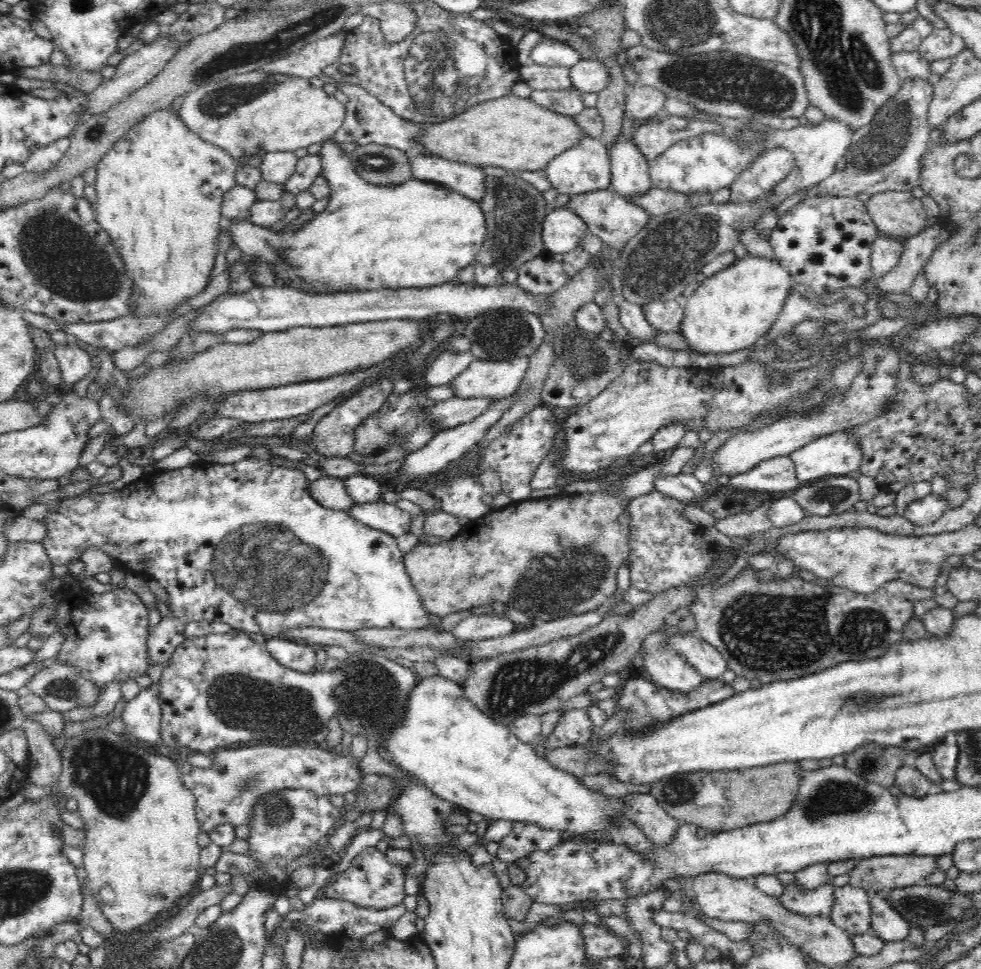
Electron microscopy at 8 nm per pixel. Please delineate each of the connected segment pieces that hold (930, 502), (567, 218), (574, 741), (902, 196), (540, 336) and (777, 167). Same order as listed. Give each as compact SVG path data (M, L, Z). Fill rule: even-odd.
M927 494L919 499L914 499L904 510L904 517L914 526L934 524L950 509L950 502L946 495Z
M562 205L544 216L543 246L552 254L574 250L587 232L587 224L567 205Z
M586 708L566 711L556 728L551 731L545 747L551 750L563 747L586 747L591 742L592 723Z
M908 191L879 192L871 195L865 205L873 223L886 235L911 237L936 222L926 221L922 202Z
M512 308L494 309L470 319L464 328L464 337L472 343L470 352L478 360L502 361L519 356L531 357L544 342L544 326L538 315Z
M784 147L766 148L750 163L729 186L729 202L742 204L762 198L772 192L795 166L795 156Z

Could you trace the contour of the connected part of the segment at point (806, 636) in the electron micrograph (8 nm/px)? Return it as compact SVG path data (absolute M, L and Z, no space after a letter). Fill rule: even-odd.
M749 564L737 578L716 588L714 582L722 575L712 577L706 586L695 590L698 604L698 620L695 622L702 632L698 636L720 651L728 663L728 669L732 669L736 676L744 676L750 681L757 678L764 685L822 672L842 662L884 656L892 644L905 640L903 630L914 615L914 602L934 598L932 590L915 588L903 580L892 580L880 590L864 595L844 587L822 587L815 579L798 571L789 577L775 575L772 580L762 582Z

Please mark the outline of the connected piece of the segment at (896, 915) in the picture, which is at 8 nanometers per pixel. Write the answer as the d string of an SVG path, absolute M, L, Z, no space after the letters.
M877 893L870 900L871 928L885 943L906 938L911 925L886 899L887 894Z

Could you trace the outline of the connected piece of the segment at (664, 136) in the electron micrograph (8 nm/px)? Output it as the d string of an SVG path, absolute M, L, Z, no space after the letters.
M665 114L659 122L645 121L640 125L634 131L633 143L650 162L680 140L688 140L704 133L718 132L722 128L720 124L712 121L687 120L686 117Z

